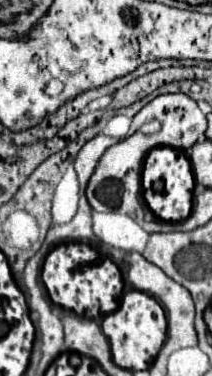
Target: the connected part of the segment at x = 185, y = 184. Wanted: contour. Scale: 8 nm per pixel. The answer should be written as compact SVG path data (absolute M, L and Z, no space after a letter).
M169 146L151 150L145 160L141 184L143 184L143 198L157 218L167 220L167 222L179 222L191 214L195 178L193 178L191 162L183 150L169 148Z

